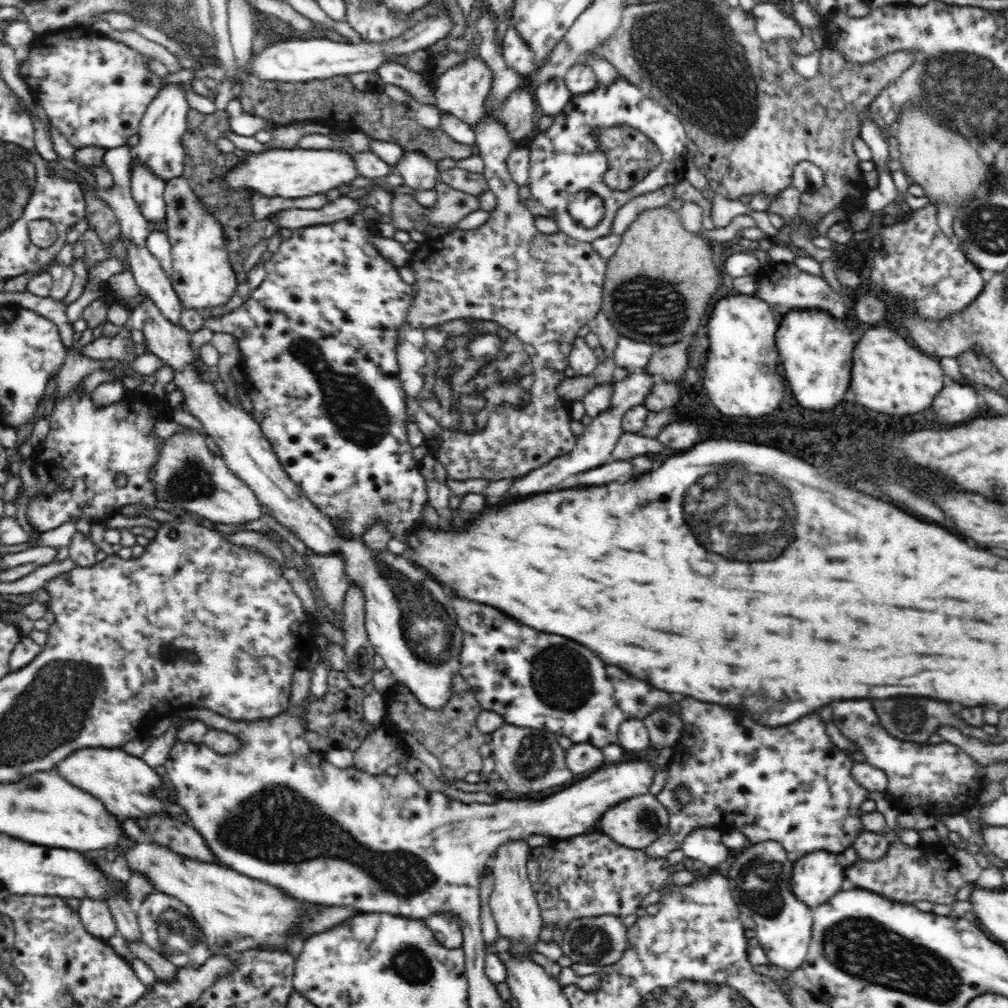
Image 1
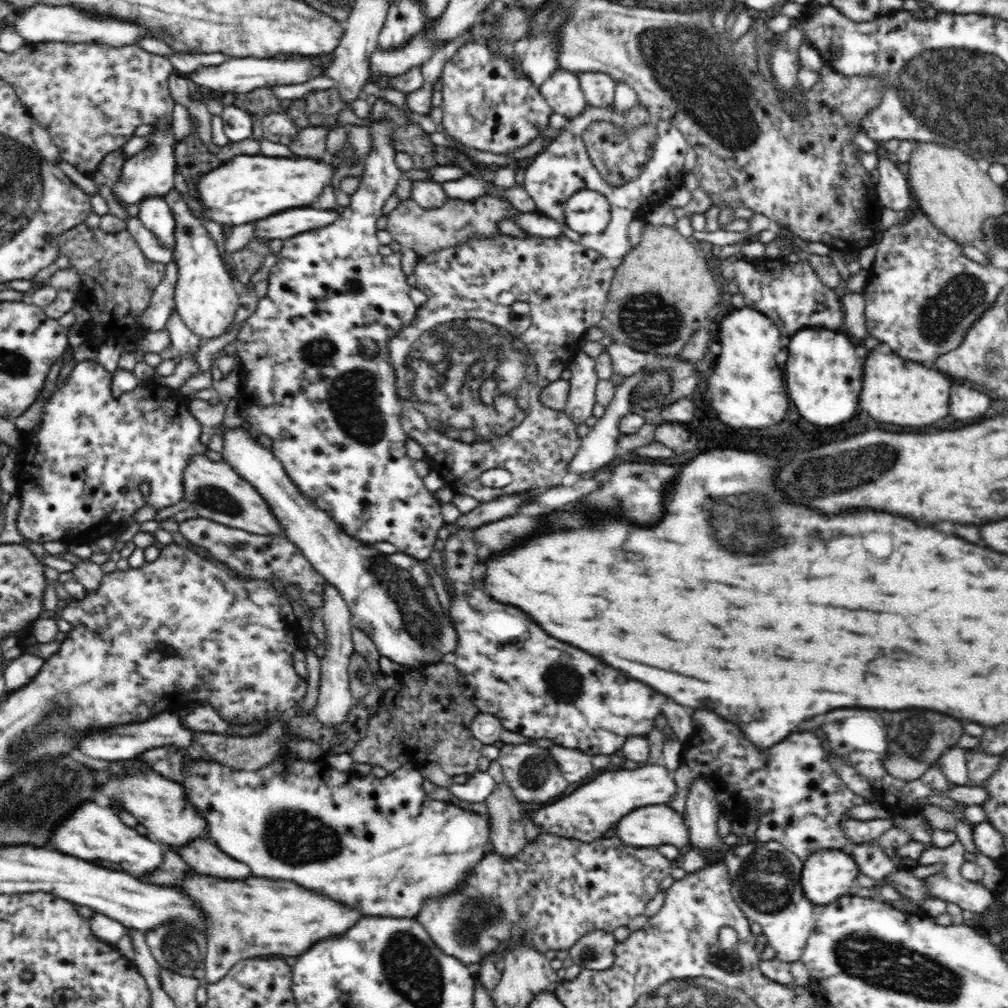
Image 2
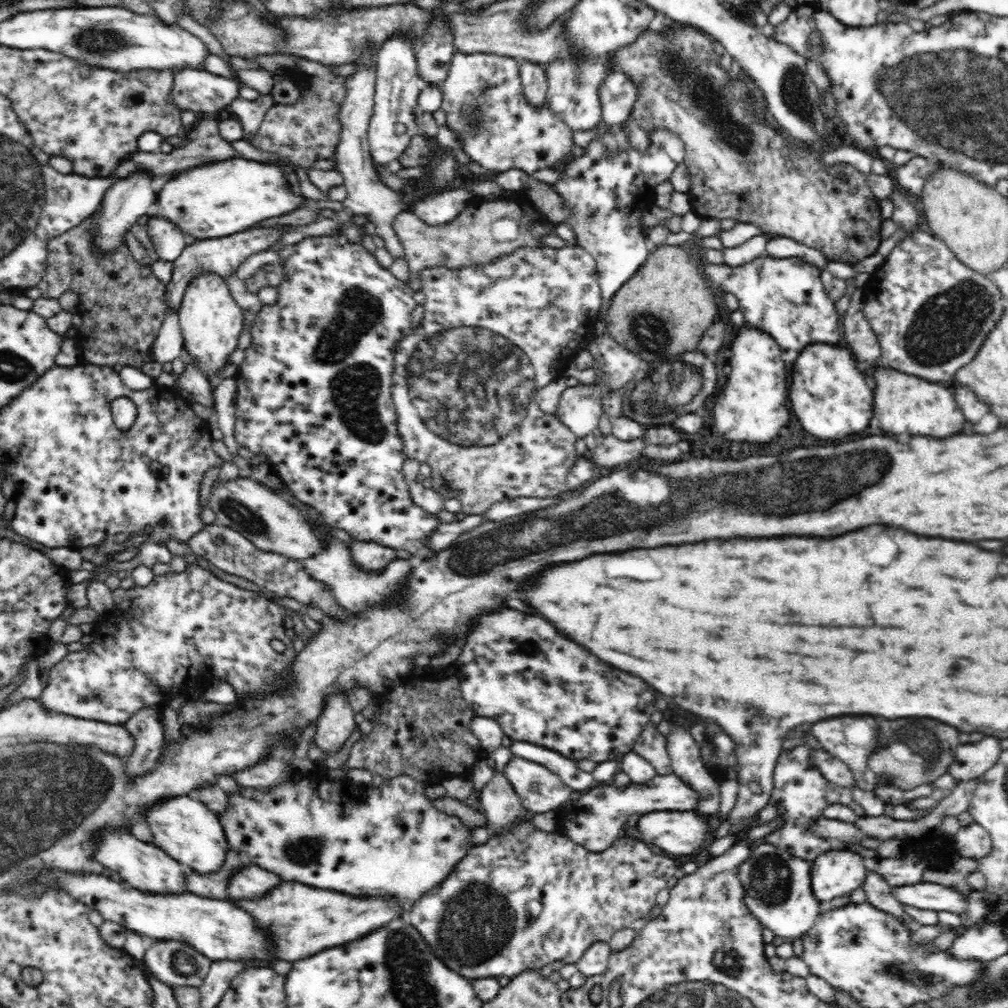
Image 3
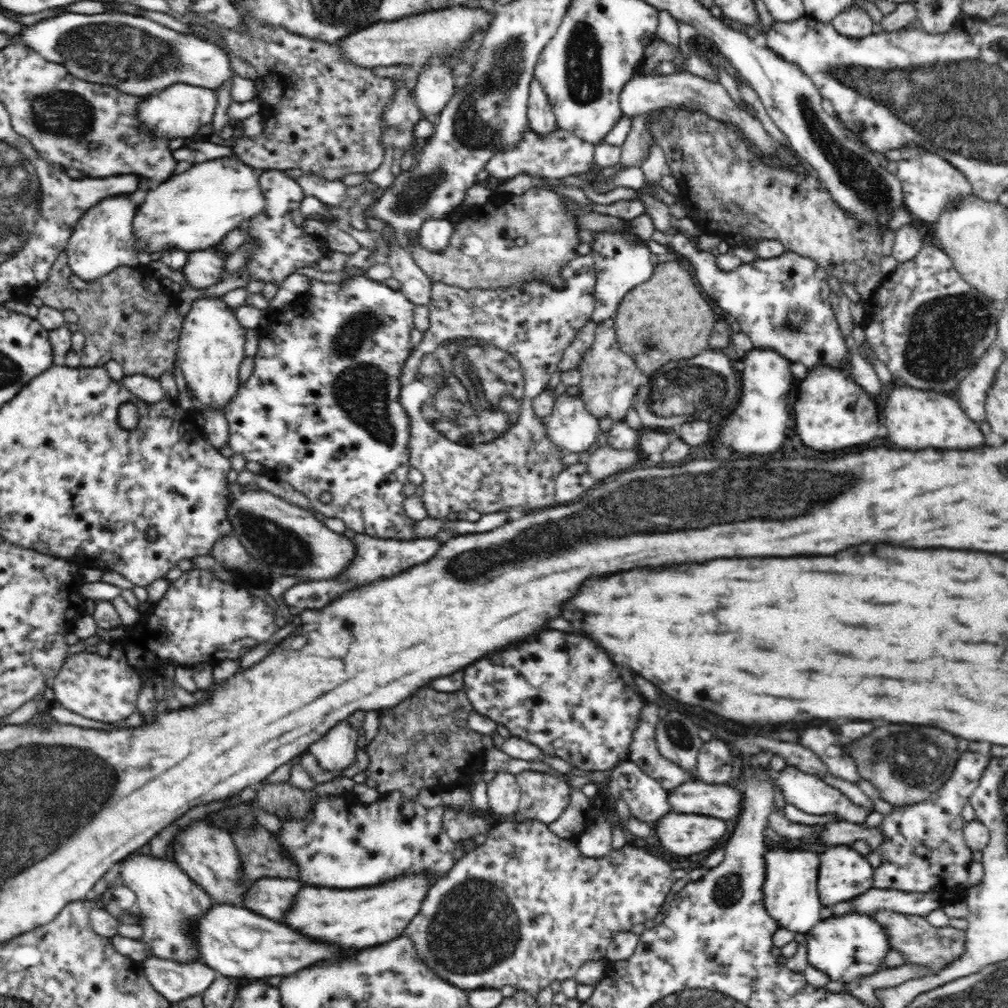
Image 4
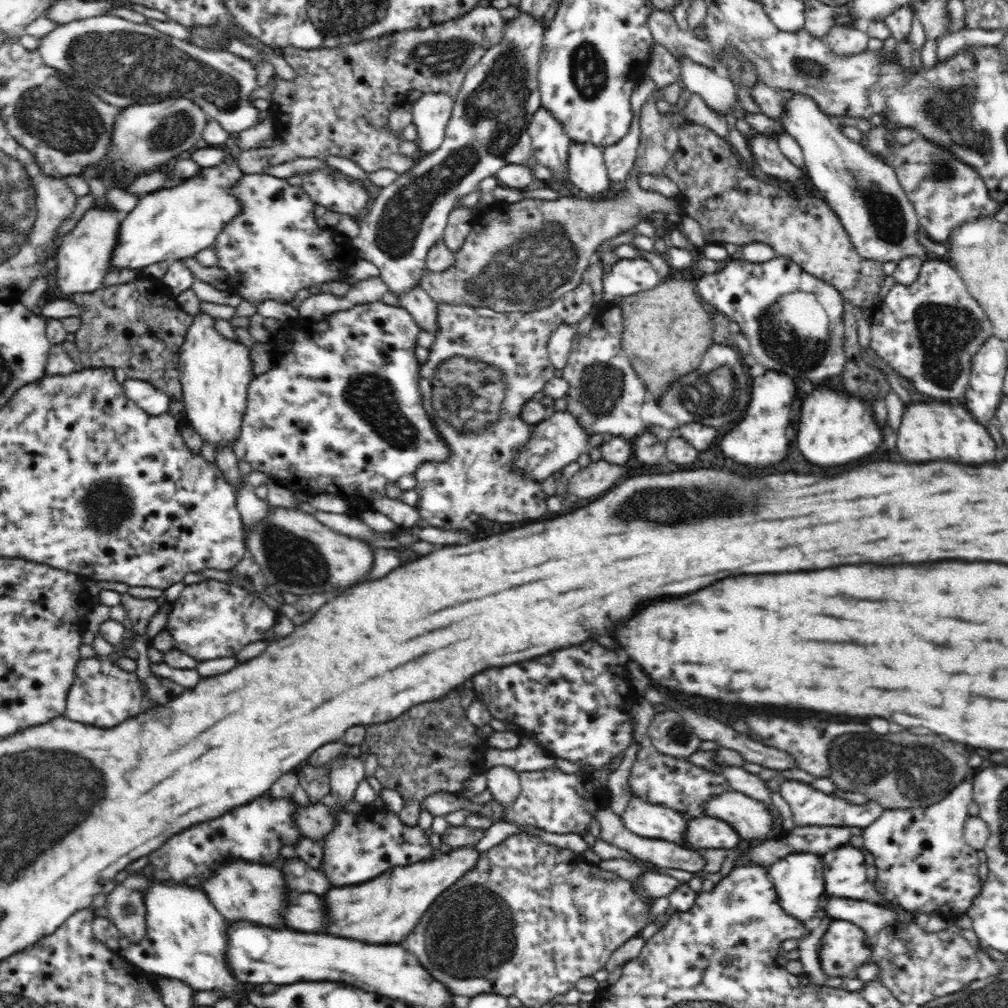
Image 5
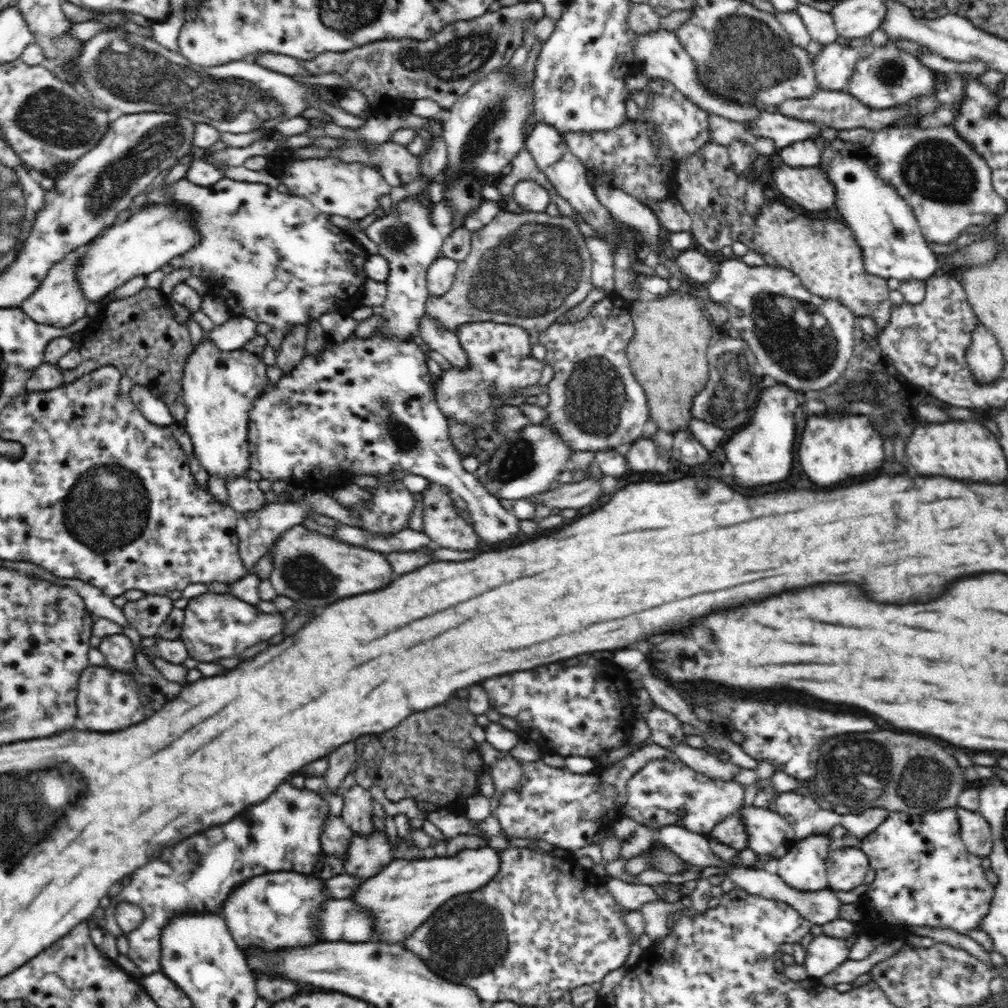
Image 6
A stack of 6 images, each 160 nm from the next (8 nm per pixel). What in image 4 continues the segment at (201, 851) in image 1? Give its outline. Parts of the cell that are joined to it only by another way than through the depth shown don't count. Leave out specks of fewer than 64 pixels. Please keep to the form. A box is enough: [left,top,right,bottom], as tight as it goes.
[241,876,302,922]

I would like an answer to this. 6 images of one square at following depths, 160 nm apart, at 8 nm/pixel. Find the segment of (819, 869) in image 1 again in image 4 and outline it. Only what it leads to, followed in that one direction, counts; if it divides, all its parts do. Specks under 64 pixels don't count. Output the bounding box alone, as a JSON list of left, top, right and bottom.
[817,845,874,908]

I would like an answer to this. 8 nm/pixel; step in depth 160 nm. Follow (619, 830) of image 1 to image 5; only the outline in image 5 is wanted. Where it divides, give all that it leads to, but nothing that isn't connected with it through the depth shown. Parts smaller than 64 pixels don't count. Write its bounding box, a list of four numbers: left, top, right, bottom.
[685,816,741,849]

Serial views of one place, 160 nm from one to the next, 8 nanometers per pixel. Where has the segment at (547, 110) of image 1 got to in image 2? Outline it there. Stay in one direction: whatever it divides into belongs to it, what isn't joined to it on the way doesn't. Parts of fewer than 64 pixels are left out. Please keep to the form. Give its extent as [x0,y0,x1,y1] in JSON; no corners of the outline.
[539,71,588,119]

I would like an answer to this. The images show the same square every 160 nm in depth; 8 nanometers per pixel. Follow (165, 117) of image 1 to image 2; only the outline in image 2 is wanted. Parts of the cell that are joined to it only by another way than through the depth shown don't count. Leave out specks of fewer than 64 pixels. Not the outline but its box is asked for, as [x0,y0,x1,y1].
[111,121,177,204]

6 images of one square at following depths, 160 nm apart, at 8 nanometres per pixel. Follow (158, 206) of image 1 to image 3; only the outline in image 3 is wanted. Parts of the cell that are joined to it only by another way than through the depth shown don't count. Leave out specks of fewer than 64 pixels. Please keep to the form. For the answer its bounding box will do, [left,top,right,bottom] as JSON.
[146,210,190,262]

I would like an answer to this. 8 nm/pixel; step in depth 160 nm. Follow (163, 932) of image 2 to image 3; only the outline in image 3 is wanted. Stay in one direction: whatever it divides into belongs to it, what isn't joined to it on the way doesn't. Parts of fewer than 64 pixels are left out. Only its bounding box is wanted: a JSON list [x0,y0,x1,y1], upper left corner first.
[141,940,211,988]

